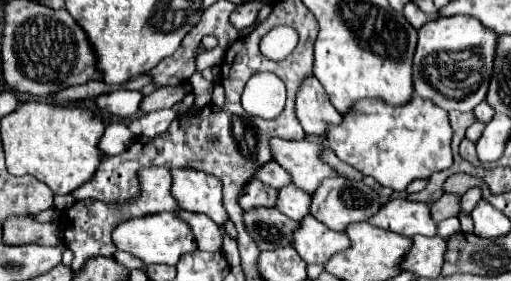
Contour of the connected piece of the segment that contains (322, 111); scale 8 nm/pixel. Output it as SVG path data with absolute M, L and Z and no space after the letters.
M314 75L302 79L296 91L296 117L306 133L316 133L324 137L328 123L340 123L340 113L334 111L326 91Z

